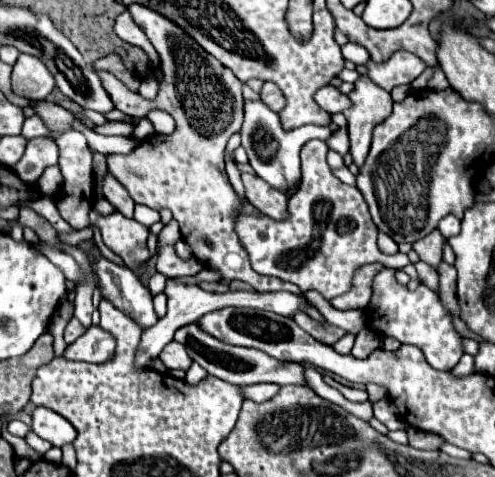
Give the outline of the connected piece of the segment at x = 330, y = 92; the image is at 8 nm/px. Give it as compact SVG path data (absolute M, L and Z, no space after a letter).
M327 85L327 87L319 89L319 93L315 93L315 101L327 113L343 113L345 109L349 109L353 105L351 99L349 99L349 95L341 93L333 85Z

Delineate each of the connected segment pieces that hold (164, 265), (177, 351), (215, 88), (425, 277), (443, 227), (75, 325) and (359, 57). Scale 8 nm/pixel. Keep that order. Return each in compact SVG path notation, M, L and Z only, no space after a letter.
M171 245L157 246L158 258L156 268L157 271L166 275L175 275L175 277L183 277L183 273L197 273L193 269L195 265L195 259L181 259L181 261L175 261L179 259L175 255L175 249Z
M177 341L167 343L165 349L161 351L159 359L165 363L167 369L183 369L183 371L187 371L189 365L191 365L191 357L183 349L183 345L179 345Z
M131 3L129 5L129 13L133 15L135 23L147 33L149 41L153 43L153 47L159 53L161 59L161 67L163 67L163 85L159 85L159 95L155 101L147 101L145 97L141 97L135 91L129 91L119 79L115 79L109 73L97 73L99 77L103 77L103 85L107 85L107 93L111 93L111 99L115 101L115 107L118 110L136 118L144 118L149 111L153 109L161 109L167 111L175 123L177 129L173 131L173 135L151 135L147 139L141 141L141 145L129 153L129 155L105 155L107 157L107 169L109 173L127 189L127 193L131 193L131 199L135 203L145 203L147 207L161 211L161 209L169 209L173 213L173 219L179 223L183 241L191 247L193 257L197 261L201 261L203 265L207 265L209 269L217 271L223 281L233 281L233 279L241 279L245 283L249 283L253 289L257 291L291 291L291 293L301 293L301 289L293 283L281 281L279 277L267 277L267 275L259 275L251 263L249 263L249 255L245 251L245 247L239 241L239 235L235 231L237 219L241 215L255 215L259 217L259 209L255 209L247 199L239 197L225 173L225 161L223 161L223 151L225 145L229 141L229 137L241 129L243 123L243 95L241 95L241 87L243 83L235 77L235 73L231 69L227 69L221 61L217 61L213 55L209 55L189 33L185 33L177 23L173 23L169 17L161 15L155 9L149 9L141 3Z
M417 261L417 263L415 263L415 269L417 269L417 273L419 273L421 281L423 281L429 289L433 289L433 291L438 294L439 275L437 275L433 269L427 269L427 265L425 265L423 261Z
M447 215L447 217L441 219L437 229L443 233L445 239L449 239L449 237L453 237L453 235L457 235L461 231L461 221L455 215Z
M75 317L67 323L67 327L65 327L65 341L67 343L71 343L71 341L75 341L79 335L83 335L85 333L85 327L79 323L79 321L75 321Z
M347 43L347 45L341 47L341 51L343 51L345 59L347 59L347 61L353 61L355 65L363 65L363 63L369 61L369 53L367 53L367 49L361 47L361 45Z

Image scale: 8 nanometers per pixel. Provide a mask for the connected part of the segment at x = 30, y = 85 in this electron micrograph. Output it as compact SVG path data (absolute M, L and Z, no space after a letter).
M23 53L13 65L11 81L13 81L13 91L31 101L45 99L55 87L55 81L51 73L47 71L47 67L43 65L43 61L31 55L23 55Z

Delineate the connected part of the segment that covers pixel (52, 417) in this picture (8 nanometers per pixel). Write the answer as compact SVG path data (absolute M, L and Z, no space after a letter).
M37 407L33 411L31 429L39 437L51 441L55 447L63 447L65 443L71 443L75 439L75 435L77 435L75 427L65 417L61 417L59 413L55 413L55 411L47 409L47 407Z

